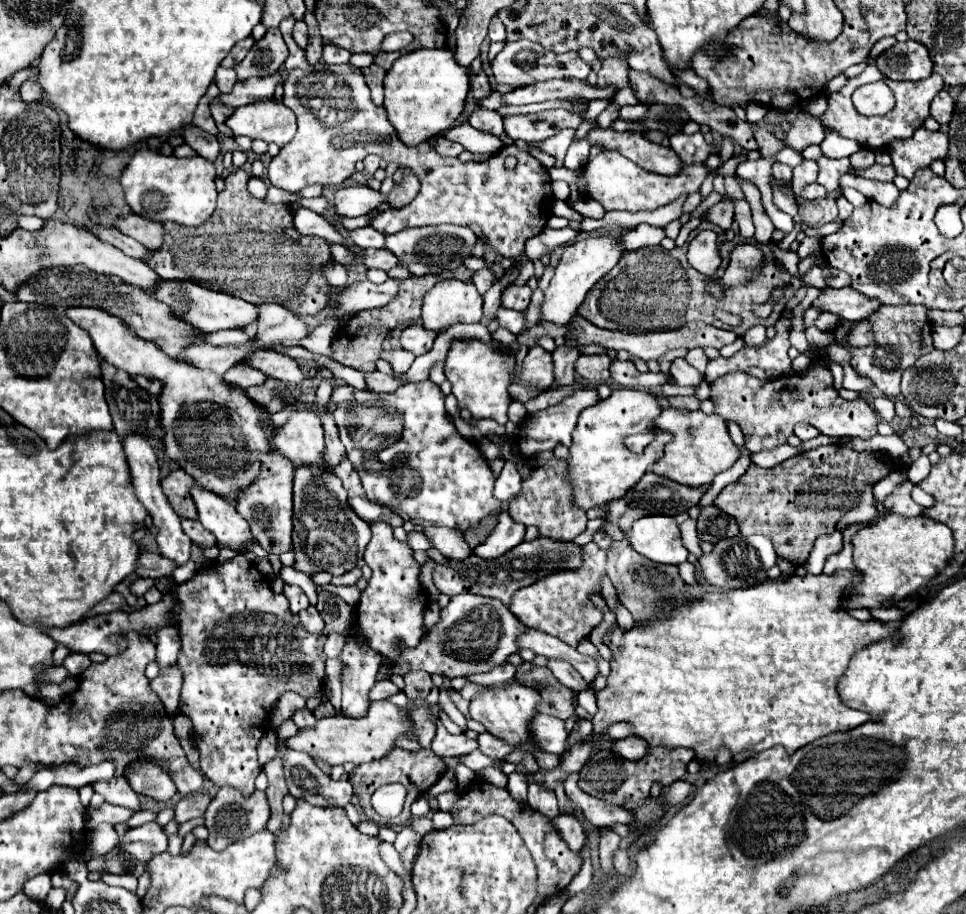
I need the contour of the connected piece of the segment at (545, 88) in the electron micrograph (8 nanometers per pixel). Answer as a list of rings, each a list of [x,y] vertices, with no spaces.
[[[548,80],[548,82],[538,82],[530,84],[528,88],[516,88],[502,98],[506,104],[532,104],[532,102],[544,102],[544,100],[560,100],[560,98],[612,98],[614,88],[598,88],[598,86],[588,86],[582,80]]]

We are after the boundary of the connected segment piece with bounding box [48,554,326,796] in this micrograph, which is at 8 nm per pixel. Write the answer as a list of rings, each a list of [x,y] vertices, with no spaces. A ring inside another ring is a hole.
[[[244,554],[234,556],[224,564],[216,564],[214,570],[196,572],[196,576],[172,590],[172,594],[164,596],[158,604],[146,606],[142,610],[132,612],[110,612],[100,616],[90,616],[78,624],[68,628],[48,628],[48,636],[58,644],[64,644],[70,652],[100,652],[104,656],[116,656],[122,648],[128,646],[124,638],[128,632],[138,632],[142,636],[150,636],[150,632],[158,632],[164,626],[176,620],[182,648],[178,656],[178,668],[184,674],[182,692],[180,692],[180,712],[192,720],[194,740],[200,752],[200,770],[212,780],[216,786],[232,786],[242,792],[242,796],[252,796],[254,780],[262,772],[258,764],[256,746],[260,738],[266,734],[268,718],[272,706],[284,692],[296,692],[304,698],[316,696],[324,688],[324,634],[310,634],[300,624],[298,616],[292,618],[288,608],[288,600],[282,594],[272,592],[268,578],[250,562]],[[112,636],[122,636],[116,644]]]

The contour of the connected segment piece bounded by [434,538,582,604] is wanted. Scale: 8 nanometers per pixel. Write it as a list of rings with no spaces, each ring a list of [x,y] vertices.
[[[536,538],[530,542],[520,542],[516,548],[506,552],[504,556],[496,560],[484,560],[478,556],[470,556],[464,562],[450,562],[450,566],[436,566],[434,570],[434,584],[438,590],[446,596],[456,596],[456,594],[480,594],[480,596],[490,596],[490,598],[500,598],[502,602],[510,604],[512,596],[516,590],[534,584],[536,580],[560,572],[560,570],[576,570],[580,568],[580,554],[582,550],[574,542],[562,542],[562,540],[552,540],[552,538]]]

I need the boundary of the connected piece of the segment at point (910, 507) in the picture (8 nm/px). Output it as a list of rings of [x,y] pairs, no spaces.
[[[902,482],[884,502],[886,510],[890,512],[896,512],[896,514],[902,514],[902,516],[918,516],[922,514],[924,506],[916,504],[912,498],[910,498],[910,482]]]

